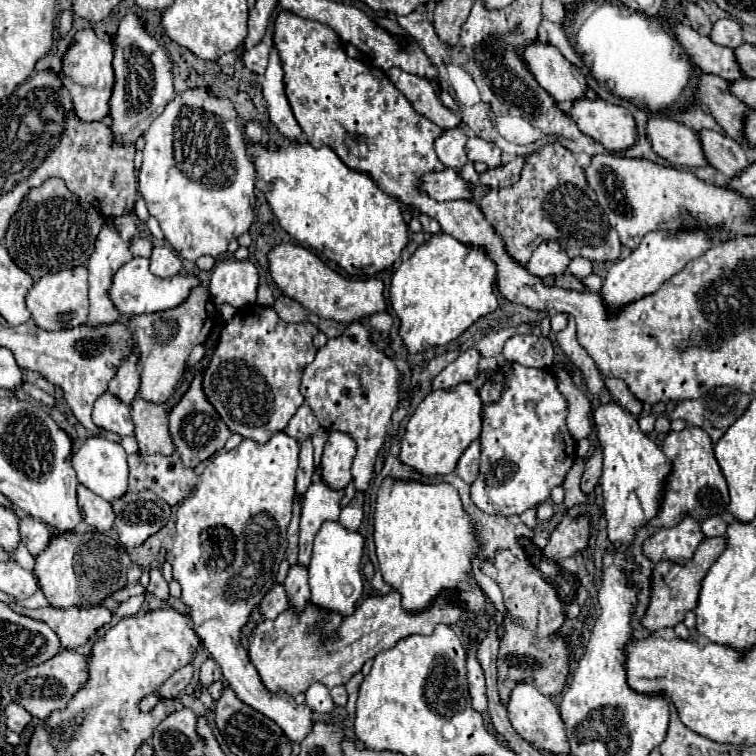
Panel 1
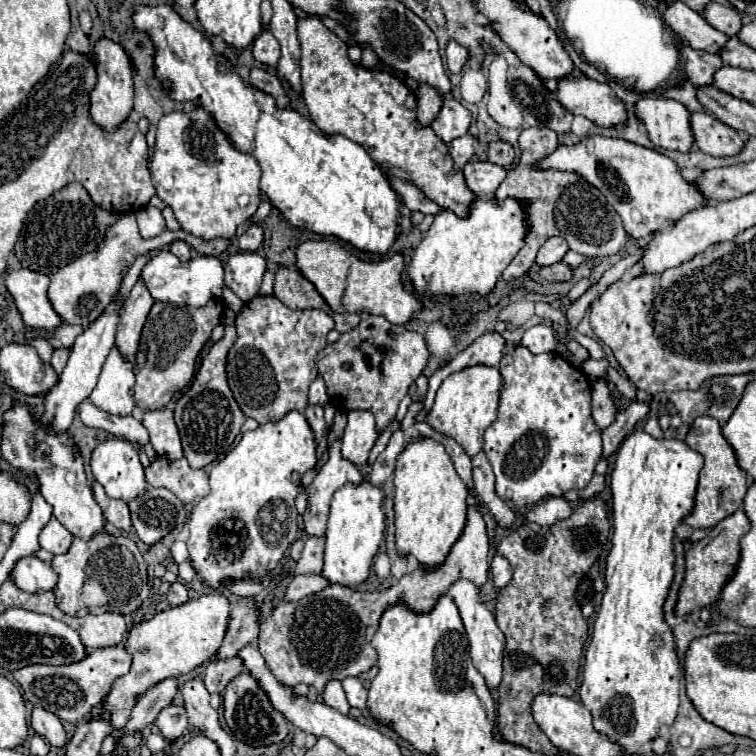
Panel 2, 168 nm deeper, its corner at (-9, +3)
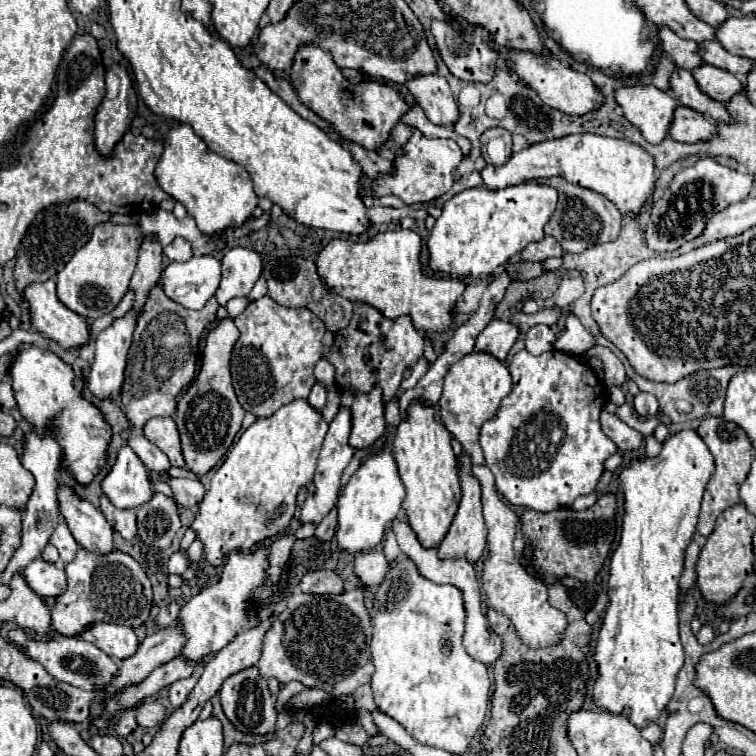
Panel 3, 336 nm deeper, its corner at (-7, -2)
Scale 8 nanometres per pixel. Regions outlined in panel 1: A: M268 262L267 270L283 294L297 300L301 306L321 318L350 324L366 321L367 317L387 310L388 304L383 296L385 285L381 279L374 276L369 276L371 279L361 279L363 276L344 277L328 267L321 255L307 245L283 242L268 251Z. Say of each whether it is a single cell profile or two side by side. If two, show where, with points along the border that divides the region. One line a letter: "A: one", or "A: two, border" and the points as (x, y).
A: one

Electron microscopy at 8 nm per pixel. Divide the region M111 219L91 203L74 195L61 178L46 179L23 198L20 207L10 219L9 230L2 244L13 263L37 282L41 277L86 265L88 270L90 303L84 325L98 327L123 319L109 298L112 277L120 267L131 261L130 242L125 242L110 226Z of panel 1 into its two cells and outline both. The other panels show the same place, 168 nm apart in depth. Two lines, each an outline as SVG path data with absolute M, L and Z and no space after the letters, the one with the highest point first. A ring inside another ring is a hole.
M49 178L23 198L10 219L2 244L13 263L37 282L45 275L86 265L105 224L106 216L91 203L71 193L63 179Z
M106 217L106 224L102 227L99 236L95 241L93 254L91 254L88 263L86 264L88 270L89 292L88 300L90 303L89 314L87 322L84 325L89 327L98 327L99 325L109 325L116 321L123 319L123 316L117 307L113 305L111 298L109 298L110 284L112 284L112 277L117 273L120 267L126 265L131 261L133 255L130 250L130 242L125 242L117 230L113 230L110 226L111 219Z

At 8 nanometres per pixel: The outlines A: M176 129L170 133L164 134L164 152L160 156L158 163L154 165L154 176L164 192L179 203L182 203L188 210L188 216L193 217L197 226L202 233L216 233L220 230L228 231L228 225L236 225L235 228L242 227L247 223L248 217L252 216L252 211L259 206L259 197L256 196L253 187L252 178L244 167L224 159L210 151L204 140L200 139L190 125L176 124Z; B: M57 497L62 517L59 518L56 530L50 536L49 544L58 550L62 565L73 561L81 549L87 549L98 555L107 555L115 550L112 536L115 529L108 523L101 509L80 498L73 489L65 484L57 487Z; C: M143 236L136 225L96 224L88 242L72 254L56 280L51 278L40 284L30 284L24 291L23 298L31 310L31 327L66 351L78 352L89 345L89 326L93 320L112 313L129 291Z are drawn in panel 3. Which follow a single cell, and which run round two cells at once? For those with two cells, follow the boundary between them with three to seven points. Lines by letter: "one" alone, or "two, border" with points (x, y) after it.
A: one
B: two, border (62, 517), (69, 532), (81, 548)
C: two, border (55, 280), (57, 296), (69, 308), (92, 320)

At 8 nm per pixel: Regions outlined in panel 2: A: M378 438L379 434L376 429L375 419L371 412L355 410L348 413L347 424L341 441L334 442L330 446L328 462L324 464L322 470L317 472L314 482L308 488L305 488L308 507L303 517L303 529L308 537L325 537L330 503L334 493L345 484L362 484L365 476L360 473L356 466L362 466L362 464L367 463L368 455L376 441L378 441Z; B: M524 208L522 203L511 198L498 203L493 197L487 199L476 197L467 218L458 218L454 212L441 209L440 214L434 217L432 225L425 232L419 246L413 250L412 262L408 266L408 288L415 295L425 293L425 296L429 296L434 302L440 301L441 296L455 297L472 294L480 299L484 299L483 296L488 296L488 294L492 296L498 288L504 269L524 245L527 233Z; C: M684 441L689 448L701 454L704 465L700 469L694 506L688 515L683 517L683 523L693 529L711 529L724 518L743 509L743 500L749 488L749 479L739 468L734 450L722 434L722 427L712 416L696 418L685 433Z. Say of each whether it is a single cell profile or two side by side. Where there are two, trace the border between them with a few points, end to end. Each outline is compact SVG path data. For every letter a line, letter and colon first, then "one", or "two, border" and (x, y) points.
A: two, border (341, 441), (340, 453), (355, 466)
B: one
C: one

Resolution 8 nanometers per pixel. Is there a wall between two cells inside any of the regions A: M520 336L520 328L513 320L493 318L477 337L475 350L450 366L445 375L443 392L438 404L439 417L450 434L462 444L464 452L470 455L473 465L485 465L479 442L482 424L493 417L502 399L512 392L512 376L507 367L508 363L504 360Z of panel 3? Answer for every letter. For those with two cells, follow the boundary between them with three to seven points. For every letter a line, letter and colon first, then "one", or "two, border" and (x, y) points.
A: two, border (474, 350), (490, 352), (503, 361)

